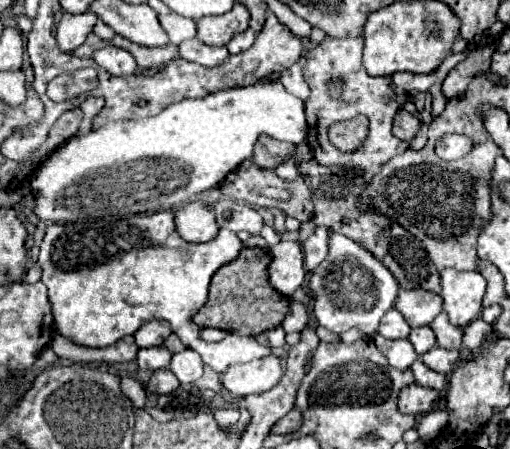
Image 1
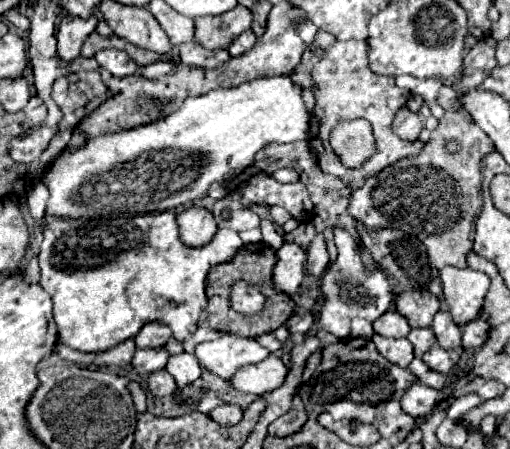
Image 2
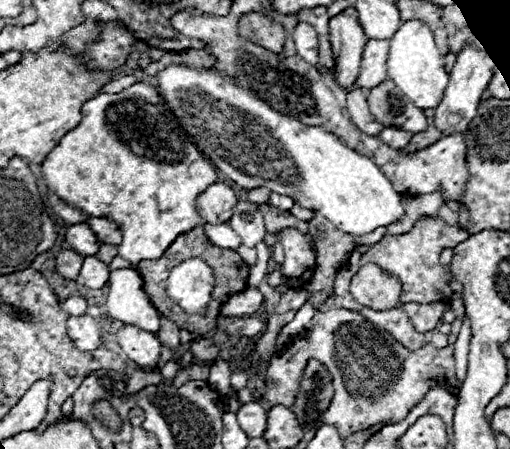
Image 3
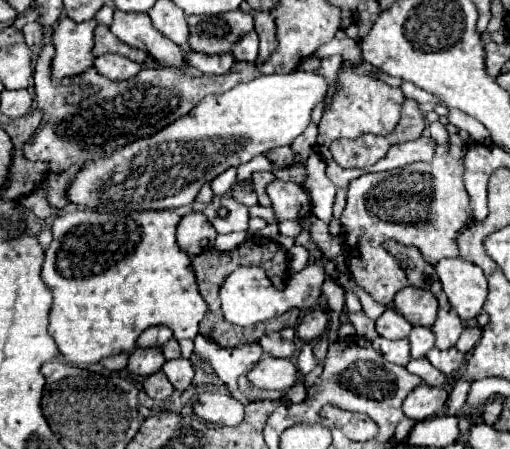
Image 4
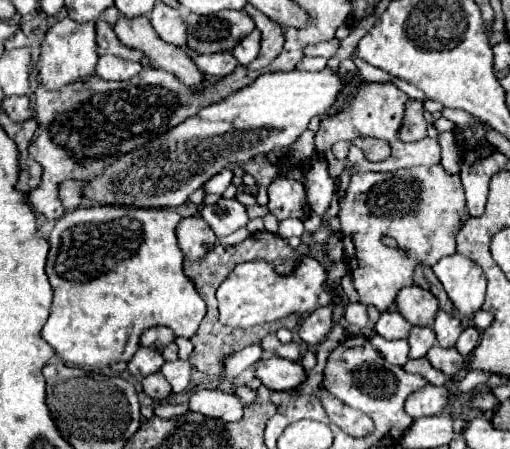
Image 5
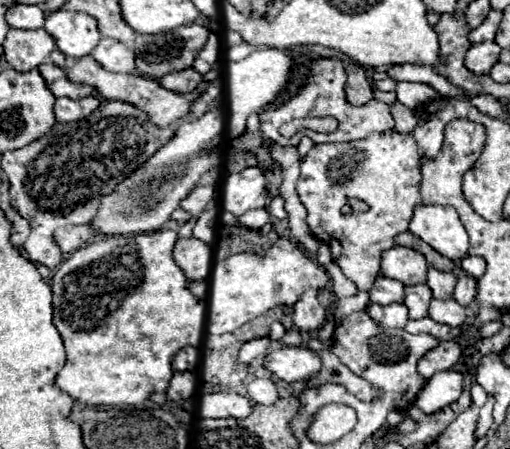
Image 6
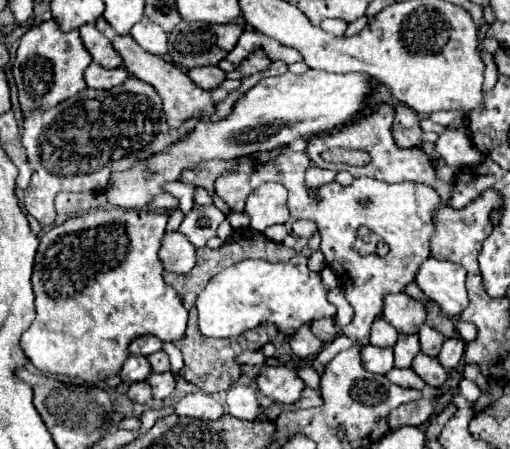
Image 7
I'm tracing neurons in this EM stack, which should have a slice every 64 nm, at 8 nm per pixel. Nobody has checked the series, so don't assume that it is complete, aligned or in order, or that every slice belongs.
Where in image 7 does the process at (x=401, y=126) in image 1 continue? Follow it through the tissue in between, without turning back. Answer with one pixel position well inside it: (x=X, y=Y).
(x=406, y=133)

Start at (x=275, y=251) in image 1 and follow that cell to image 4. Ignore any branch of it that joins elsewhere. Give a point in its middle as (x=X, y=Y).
(x=298, y=257)

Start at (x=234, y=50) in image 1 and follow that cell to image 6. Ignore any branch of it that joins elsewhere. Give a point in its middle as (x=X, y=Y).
(x=206, y=60)

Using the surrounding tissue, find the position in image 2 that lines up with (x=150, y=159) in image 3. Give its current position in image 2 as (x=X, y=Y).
(x=121, y=259)

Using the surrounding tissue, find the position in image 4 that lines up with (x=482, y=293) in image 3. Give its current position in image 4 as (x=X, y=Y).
(x=421, y=64)

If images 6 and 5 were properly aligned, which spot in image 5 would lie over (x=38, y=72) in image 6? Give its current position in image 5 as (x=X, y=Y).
(x=92, y=27)

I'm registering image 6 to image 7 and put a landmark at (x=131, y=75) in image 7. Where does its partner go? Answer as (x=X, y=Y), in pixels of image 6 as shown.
(x=103, y=100)

